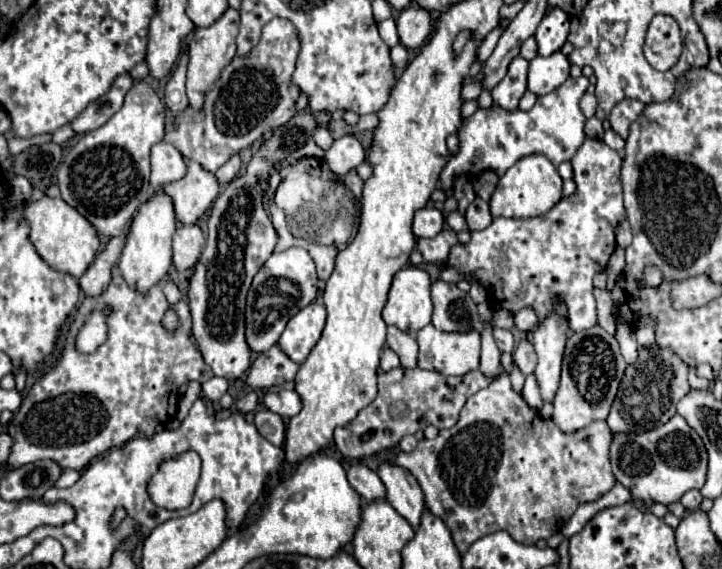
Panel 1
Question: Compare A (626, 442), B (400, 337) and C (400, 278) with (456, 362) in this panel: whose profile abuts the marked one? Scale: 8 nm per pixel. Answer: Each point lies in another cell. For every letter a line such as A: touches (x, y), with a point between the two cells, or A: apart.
A: apart
B: touches (418, 349)
C: touches (423, 327)

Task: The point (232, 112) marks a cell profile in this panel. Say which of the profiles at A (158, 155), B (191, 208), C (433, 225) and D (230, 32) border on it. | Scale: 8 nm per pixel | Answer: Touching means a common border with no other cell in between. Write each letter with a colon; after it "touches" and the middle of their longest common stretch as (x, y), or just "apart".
A: touches (176, 147)
B: touches (201, 165)
C: apart
D: touches (212, 84)

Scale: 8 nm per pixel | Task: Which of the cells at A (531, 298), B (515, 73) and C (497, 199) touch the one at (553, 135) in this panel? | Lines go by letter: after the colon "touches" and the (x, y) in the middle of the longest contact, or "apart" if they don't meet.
A: touches (578, 150)
B: touches (504, 108)
C: touches (529, 155)

